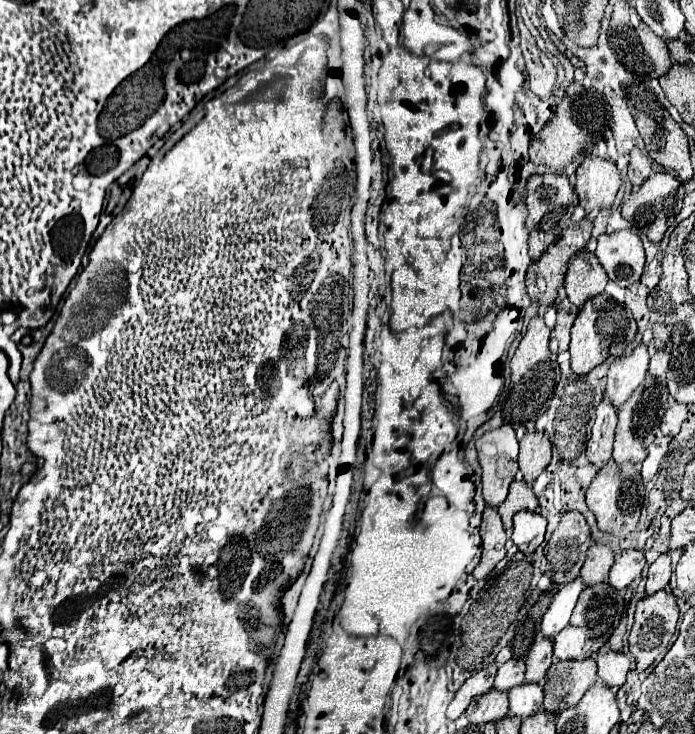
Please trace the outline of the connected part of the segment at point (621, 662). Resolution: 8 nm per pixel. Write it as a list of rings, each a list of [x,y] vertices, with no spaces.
[[[604,645],[594,655],[594,661],[598,663],[598,677],[604,681],[604,685],[610,685],[610,689],[618,691],[626,683],[630,659],[624,653],[616,653],[608,645]]]

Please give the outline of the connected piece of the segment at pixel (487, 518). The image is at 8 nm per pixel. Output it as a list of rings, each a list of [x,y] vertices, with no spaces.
[[[486,507],[484,515],[482,515],[482,525],[480,525],[480,535],[482,535],[482,559],[478,563],[478,567],[474,569],[474,579],[482,581],[486,579],[486,575],[496,567],[496,563],[500,559],[506,557],[506,533],[500,521],[500,515],[494,507]]]

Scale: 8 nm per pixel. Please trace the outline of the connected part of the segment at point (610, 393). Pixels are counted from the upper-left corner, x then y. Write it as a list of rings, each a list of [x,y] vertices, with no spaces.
[[[640,345],[632,351],[632,355],[618,357],[610,365],[604,397],[614,405],[614,409],[620,409],[634,393],[634,389],[644,381],[648,371],[648,361],[650,361],[648,351],[644,345]]]

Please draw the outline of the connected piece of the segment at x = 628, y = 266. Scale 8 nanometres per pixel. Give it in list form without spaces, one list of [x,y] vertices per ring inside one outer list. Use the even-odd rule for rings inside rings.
[[[616,231],[612,235],[600,235],[596,257],[606,269],[608,279],[620,287],[628,287],[640,279],[644,267],[644,247],[638,235],[632,231]]]

